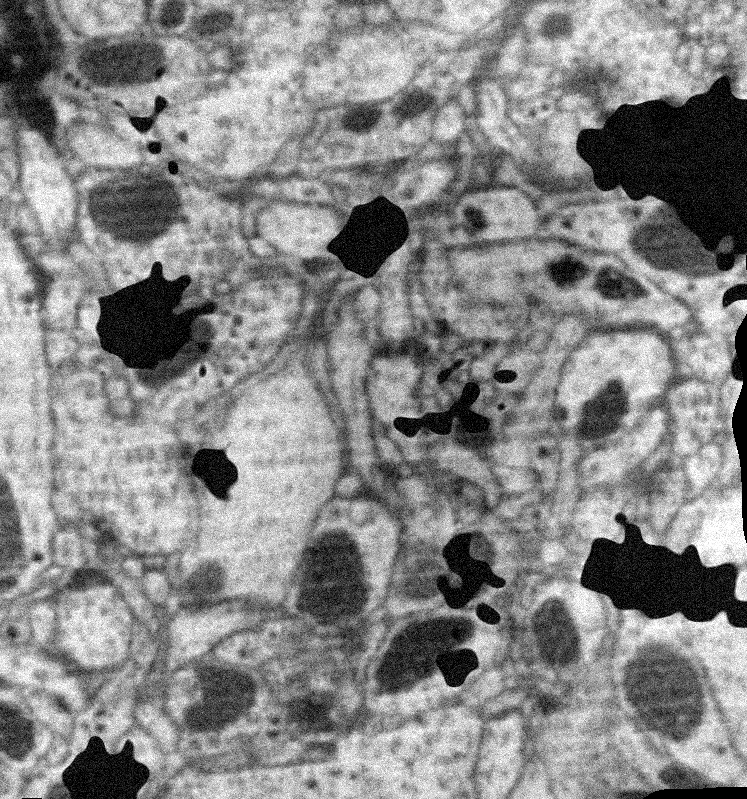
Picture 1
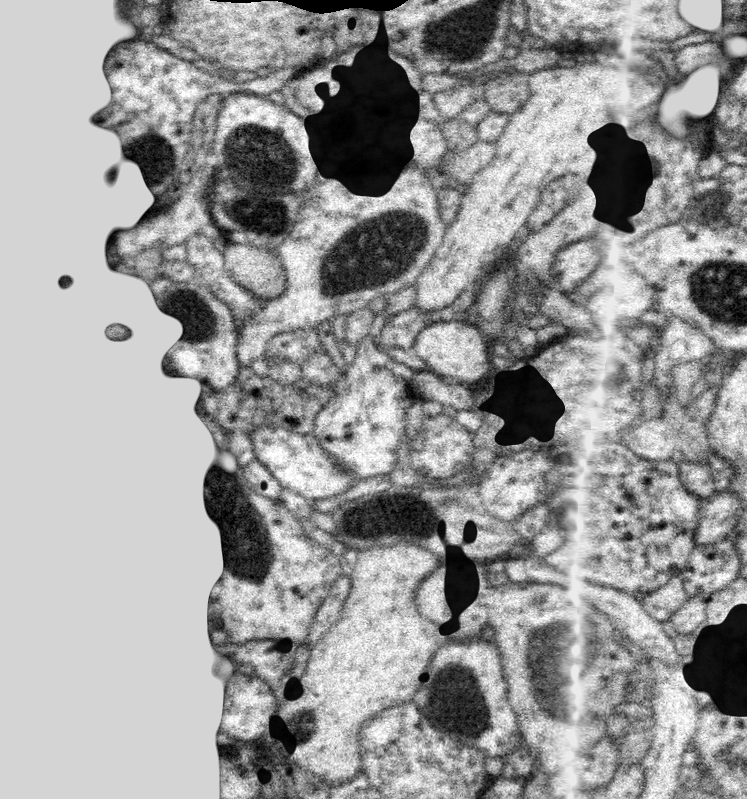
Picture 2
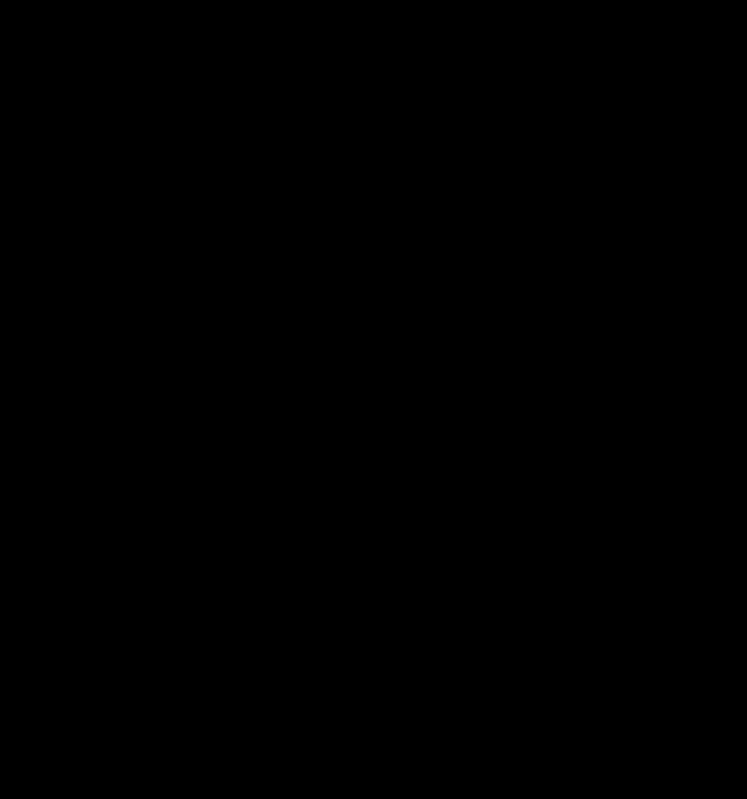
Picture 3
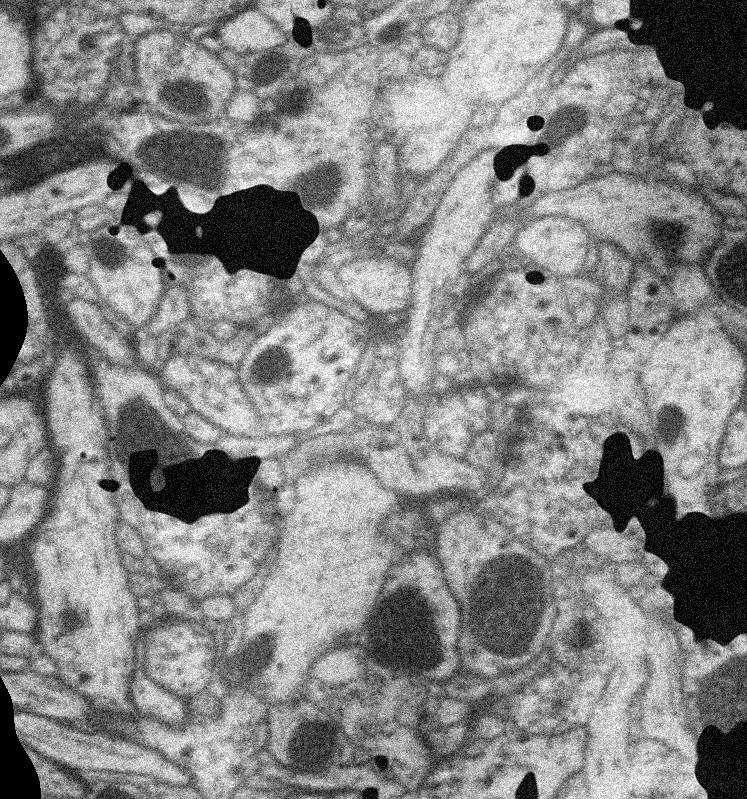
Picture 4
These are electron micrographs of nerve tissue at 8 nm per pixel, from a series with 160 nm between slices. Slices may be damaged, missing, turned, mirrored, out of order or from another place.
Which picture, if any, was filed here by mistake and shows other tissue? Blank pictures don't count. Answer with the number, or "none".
none

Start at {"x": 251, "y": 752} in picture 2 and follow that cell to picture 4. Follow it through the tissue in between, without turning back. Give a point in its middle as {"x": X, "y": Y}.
{"x": 148, "y": 698}

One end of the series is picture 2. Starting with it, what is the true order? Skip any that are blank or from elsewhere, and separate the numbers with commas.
2, 4, 1

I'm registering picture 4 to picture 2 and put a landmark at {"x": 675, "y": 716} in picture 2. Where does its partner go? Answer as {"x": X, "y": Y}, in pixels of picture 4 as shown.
{"x": 622, "y": 663}

